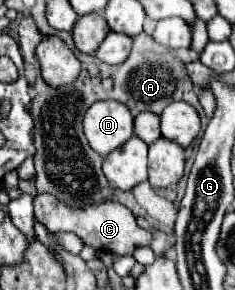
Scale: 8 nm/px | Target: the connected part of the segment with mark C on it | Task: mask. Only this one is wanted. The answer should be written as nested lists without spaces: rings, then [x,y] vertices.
[[[37,193],[35,195],[35,217],[45,229],[75,233],[85,245],[91,245],[97,251],[111,251],[115,255],[131,255],[137,247],[151,243],[151,231],[141,229],[135,223],[133,213],[115,201],[91,203],[91,207],[75,209],[75,207],[67,207],[63,201],[55,199],[55,195],[51,193]]]

